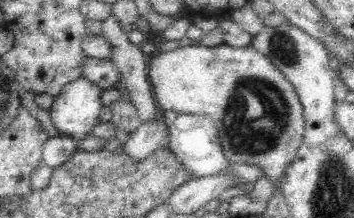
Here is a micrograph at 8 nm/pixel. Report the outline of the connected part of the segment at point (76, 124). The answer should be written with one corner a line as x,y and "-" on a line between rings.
84,76
70,81
62,93
54,97
50,116
61,135
85,136
100,121
102,88

